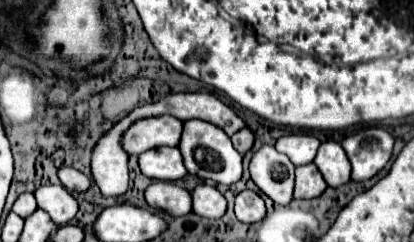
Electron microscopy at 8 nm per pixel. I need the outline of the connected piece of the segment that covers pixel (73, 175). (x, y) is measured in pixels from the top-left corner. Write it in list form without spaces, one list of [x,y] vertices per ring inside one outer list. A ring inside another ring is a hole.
[[[60,168],[60,170],[58,170],[58,178],[60,178],[62,186],[68,188],[68,190],[84,192],[84,190],[88,190],[88,186],[90,186],[90,180],[88,180],[82,172],[78,172],[76,168]]]

